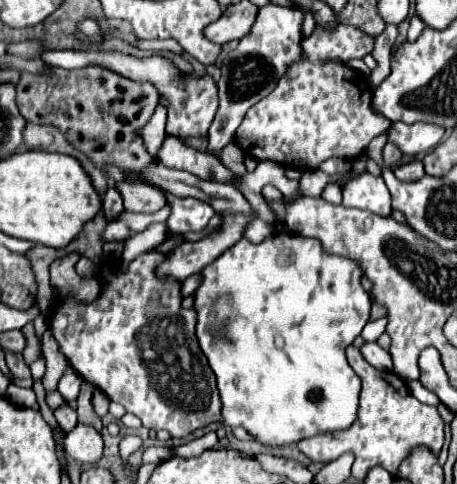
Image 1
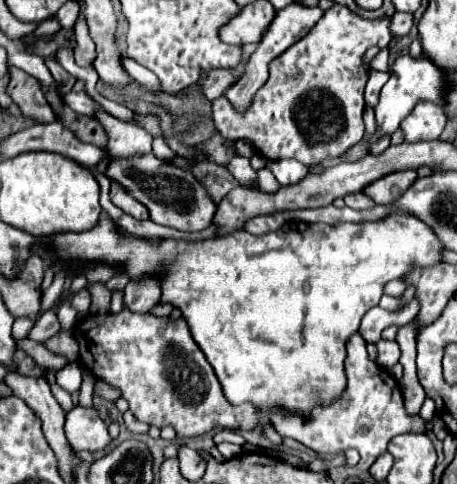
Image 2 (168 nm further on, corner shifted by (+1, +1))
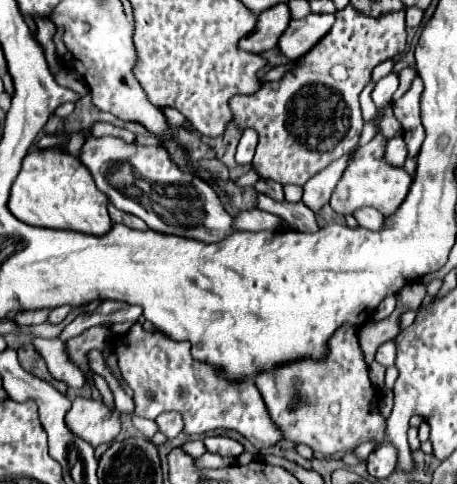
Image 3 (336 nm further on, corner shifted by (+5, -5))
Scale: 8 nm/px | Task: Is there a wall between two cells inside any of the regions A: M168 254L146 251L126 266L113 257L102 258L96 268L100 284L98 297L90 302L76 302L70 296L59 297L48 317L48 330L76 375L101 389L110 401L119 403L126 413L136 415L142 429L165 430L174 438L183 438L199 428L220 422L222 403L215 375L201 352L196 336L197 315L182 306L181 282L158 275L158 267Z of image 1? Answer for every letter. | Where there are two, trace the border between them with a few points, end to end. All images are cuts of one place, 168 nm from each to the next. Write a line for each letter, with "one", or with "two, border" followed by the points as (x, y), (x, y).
A: one

